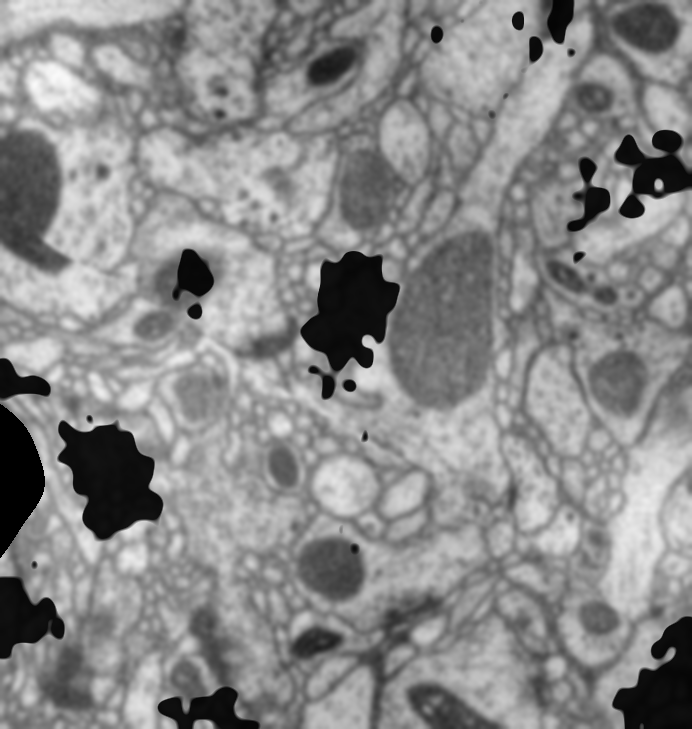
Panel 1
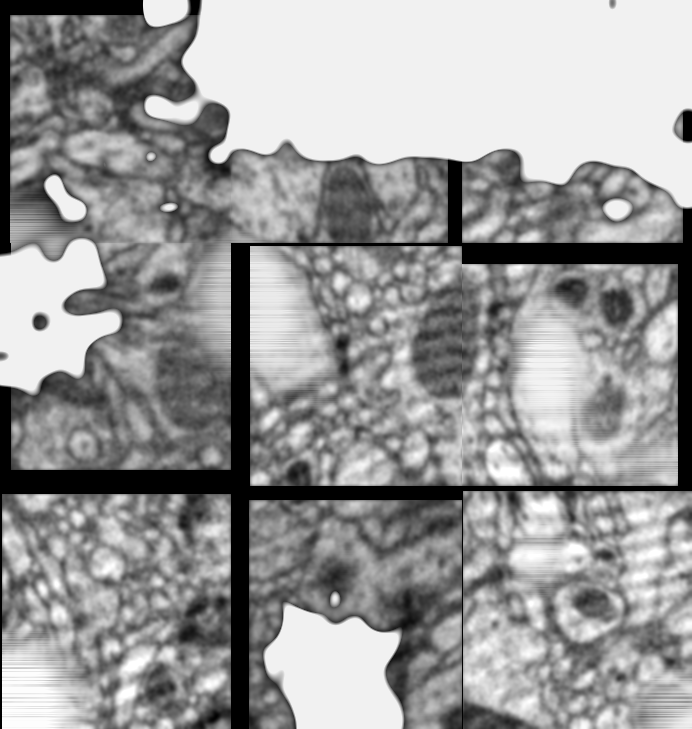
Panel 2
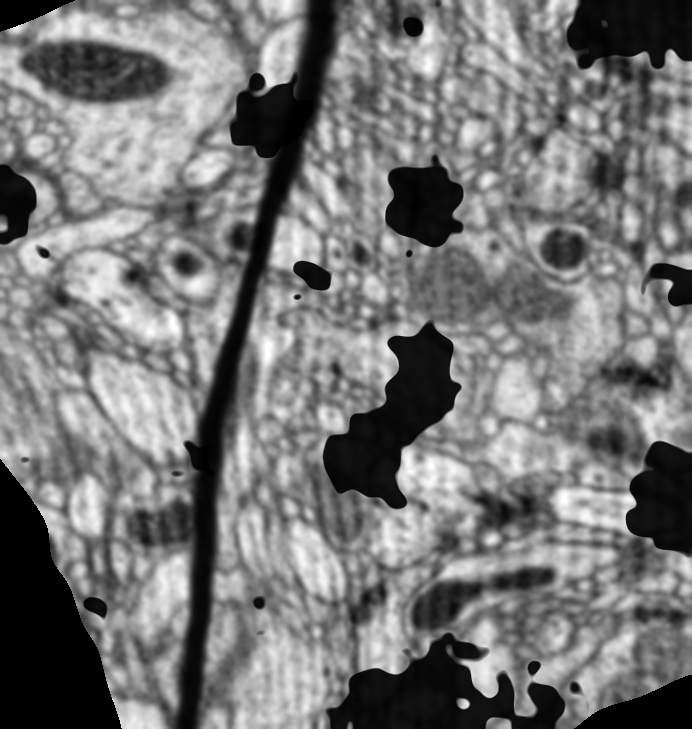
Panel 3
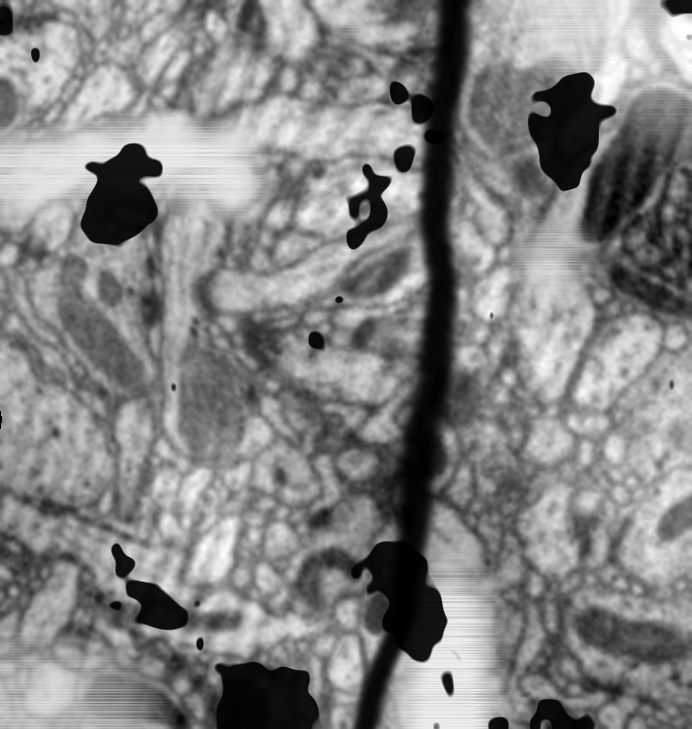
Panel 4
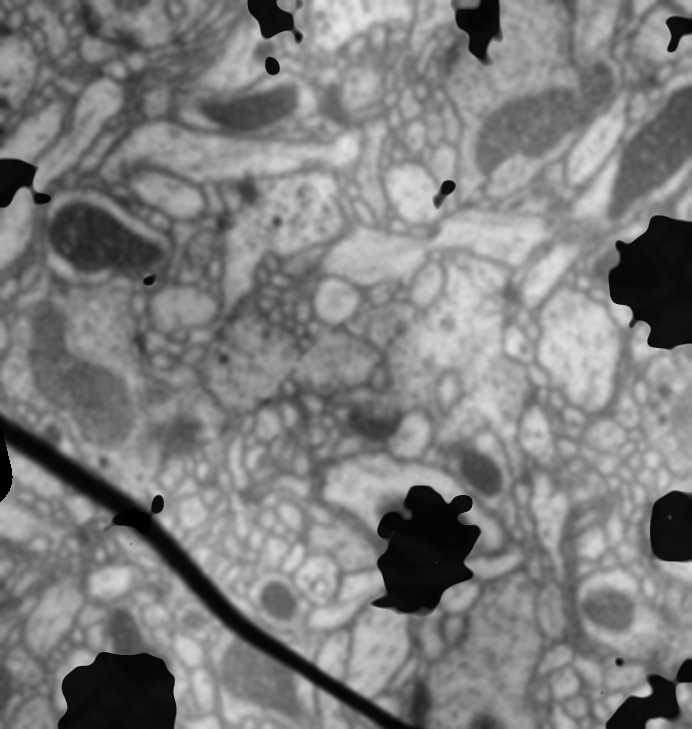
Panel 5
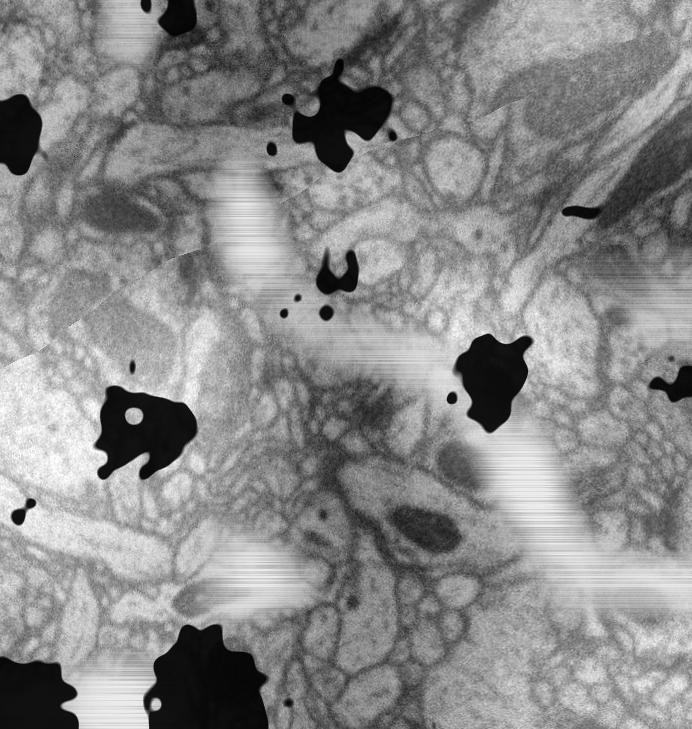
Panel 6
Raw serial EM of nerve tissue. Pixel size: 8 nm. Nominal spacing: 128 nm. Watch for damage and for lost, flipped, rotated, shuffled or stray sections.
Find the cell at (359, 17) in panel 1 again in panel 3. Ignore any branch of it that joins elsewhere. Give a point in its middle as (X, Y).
(381, 660)

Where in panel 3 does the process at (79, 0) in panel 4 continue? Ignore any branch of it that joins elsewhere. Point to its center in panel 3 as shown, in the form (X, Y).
(679, 559)

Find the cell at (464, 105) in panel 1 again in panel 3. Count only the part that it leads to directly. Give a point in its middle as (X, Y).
(280, 692)

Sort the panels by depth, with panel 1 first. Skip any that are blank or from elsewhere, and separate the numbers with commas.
1, 2, 3, 5, 6, 4

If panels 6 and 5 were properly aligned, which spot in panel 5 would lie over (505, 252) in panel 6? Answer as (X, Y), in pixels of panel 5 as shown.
(515, 254)

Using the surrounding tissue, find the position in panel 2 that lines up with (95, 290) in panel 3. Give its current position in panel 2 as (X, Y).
(544, 502)

